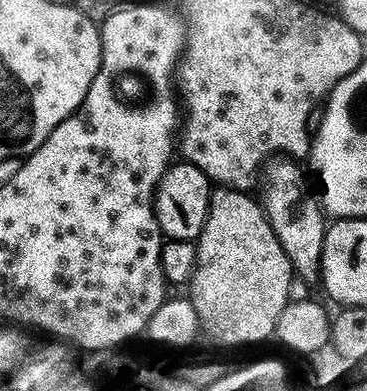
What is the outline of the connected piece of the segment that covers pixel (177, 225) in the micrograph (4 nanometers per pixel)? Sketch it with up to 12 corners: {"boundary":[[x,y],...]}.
{"boundary":[[164,162],[151,222],[164,239],[194,240],[216,190],[205,169]]}

